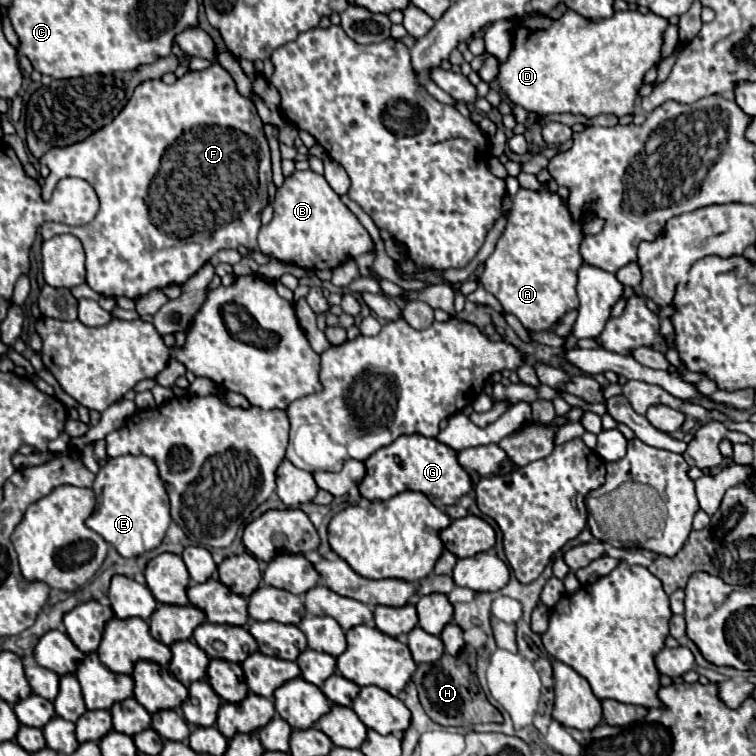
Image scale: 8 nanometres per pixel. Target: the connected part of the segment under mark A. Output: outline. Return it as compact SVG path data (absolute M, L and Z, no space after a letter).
M520 188L512 198L506 230L498 238L492 256L484 262L480 282L486 292L498 298L504 312L514 314L526 330L550 332L566 312L578 308L576 284L578 270L584 264L580 256L582 226L590 218L590 214L584 214L582 220L574 220L568 200L562 200L556 192Z

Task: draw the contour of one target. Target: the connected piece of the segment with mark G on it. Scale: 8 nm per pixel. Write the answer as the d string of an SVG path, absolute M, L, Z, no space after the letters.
M400 436L394 444L380 448L376 454L372 454L364 464L366 464L364 484L378 500L388 500L404 490L416 490L426 494L430 502L434 502L434 506L444 508L456 504L472 488L468 472L460 468L456 460L456 452L446 444L440 444L436 438L418 436L418 450L416 450L414 436L408 436L408 442L404 440L404 436Z

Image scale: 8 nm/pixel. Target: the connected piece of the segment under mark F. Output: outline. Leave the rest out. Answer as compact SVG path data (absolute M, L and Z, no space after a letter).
M216 62L206 70L186 72L172 86L164 84L162 80L146 80L144 84L140 84L134 90L128 104L122 108L122 112L108 126L100 128L100 132L94 132L92 136L88 136L88 140L82 140L80 144L74 144L74 146L68 146L68 148L48 150L40 158L40 162L50 168L50 176L46 178L46 184L42 188L44 200L50 200L52 192L56 188L56 182L60 182L62 178L68 178L68 176L86 180L100 198L100 210L98 210L96 218L90 224L86 224L86 226L66 226L66 224L58 224L58 222L46 222L40 230L40 234L42 234L44 240L48 240L50 236L58 236L58 234L78 236L82 240L84 252L86 252L86 282L92 290L96 290L102 296L112 296L112 298L114 296L126 296L126 298L136 300L136 298L148 294L154 288L166 288L168 284L184 284L192 274L196 274L210 260L210 256L214 256L222 248L232 248L232 250L236 250L238 246L244 246L248 250L258 248L256 246L256 236L258 236L258 230L260 230L260 212L268 202L268 182L272 178L270 146L268 146L268 140L266 140L266 134L264 134L264 124L262 124L262 120L256 112L256 106L248 98L238 94L232 76Z

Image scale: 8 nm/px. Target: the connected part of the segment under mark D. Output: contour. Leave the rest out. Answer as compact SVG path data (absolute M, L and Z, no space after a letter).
M568 10L558 20L550 20L536 12L532 12L532 18L524 14L520 16L514 30L514 46L510 58L508 62L500 64L500 86L514 104L540 116L572 112L584 114L588 118L598 114L616 114L620 118L624 114L632 114L634 98L638 96L646 70L660 62L662 32L666 30L666 26L666 18L660 18L652 12L642 16L638 10L614 12L614 16L598 22L582 18L572 10Z

